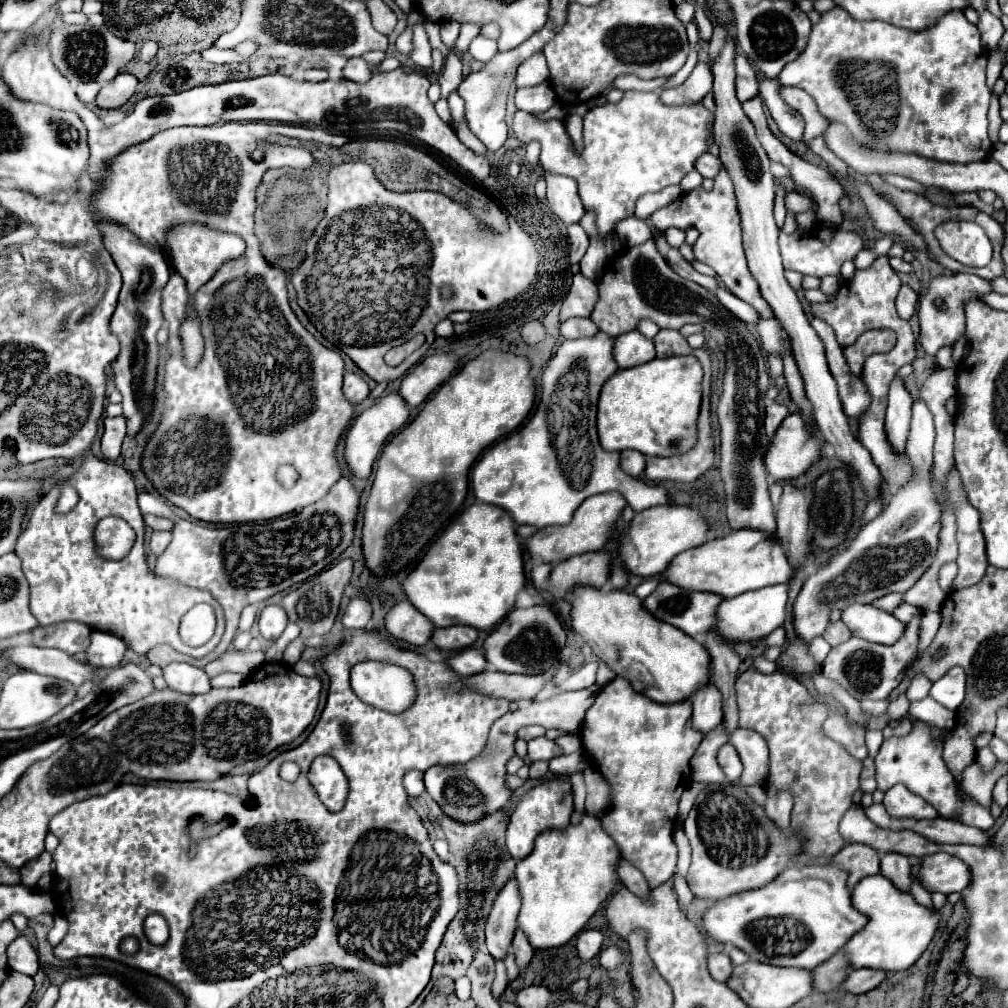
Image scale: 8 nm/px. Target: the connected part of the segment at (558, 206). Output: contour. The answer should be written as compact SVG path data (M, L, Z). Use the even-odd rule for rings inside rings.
M543 170L543 178L547 182L547 202L551 210L565 222L575 224L585 214L585 208L581 204L577 182L569 176L553 174L549 170Z

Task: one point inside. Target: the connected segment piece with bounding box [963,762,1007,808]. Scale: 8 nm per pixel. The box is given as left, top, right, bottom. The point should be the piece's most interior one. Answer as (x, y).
(979, 785)

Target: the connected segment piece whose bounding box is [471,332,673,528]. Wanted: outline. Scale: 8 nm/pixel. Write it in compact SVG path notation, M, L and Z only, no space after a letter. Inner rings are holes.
M599 332L593 338L577 338L577 340L565 340L555 356L549 360L549 366L543 372L543 386L541 386L541 398L539 398L539 410L529 418L525 426L521 426L517 432L509 434L509 438L503 438L489 446L483 456L473 464L471 468L471 482L473 492L479 502L501 506L511 514L517 524L529 524L537 528L555 526L555 524L567 524L577 510L577 506L593 496L601 494L603 490L617 490L623 494L627 504L635 512L643 512L649 506L667 506L673 504L669 492L663 486L645 482L641 478L631 478L619 468L619 452L605 452L599 446L597 440L597 428L595 428L595 412L597 412L597 398L603 382L617 372L617 364L611 356L613 338Z

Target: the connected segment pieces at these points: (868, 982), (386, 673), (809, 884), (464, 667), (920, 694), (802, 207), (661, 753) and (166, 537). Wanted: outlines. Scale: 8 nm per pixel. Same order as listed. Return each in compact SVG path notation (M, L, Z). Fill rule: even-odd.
M859 968L859 970L851 970L849 976L845 978L845 982L841 984L843 992L849 994L865 994L873 988L877 988L885 978L885 972L873 972L871 968Z
M361 662L351 672L353 692L385 712L403 712L415 698L413 676L405 668L385 662Z
M789 866L763 888L745 890L713 902L703 914L703 932L721 944L733 944L763 964L823 964L821 958L829 960L867 922L863 914L851 908L845 882L847 874L833 866Z
M473 646L453 652L449 658L445 658L445 662L459 676L467 676L469 672L481 672L481 668L487 668L483 652Z
M917 672L917 674L913 676L913 680L911 680L909 690L907 690L907 698L909 698L911 702L923 700L923 698L929 694L929 688L931 688L931 680L929 680L923 672Z
M789 192L785 196L785 206L787 206L787 210L791 210L795 214L799 214L799 212L811 212L813 210L813 202L809 202L807 196L797 194L797 192Z
M615 678L597 692L597 698L593 706L587 710L583 726L579 730L587 758L593 766L597 766L597 770L605 776L605 780L611 786L611 806L601 816L603 830L615 840L615 844L621 850L621 856L625 856L633 866L637 866L643 872L649 888L663 884L675 874L677 846L673 842L673 826L677 818L677 804L683 790L689 786L689 760L693 758L703 738L701 732L693 732L689 716L691 700L685 700L681 704L657 704L651 702L647 696L635 692L627 680Z
M153 532L149 548L155 556L159 556L159 554L163 554L163 550L167 548L169 542L171 542L171 532Z

